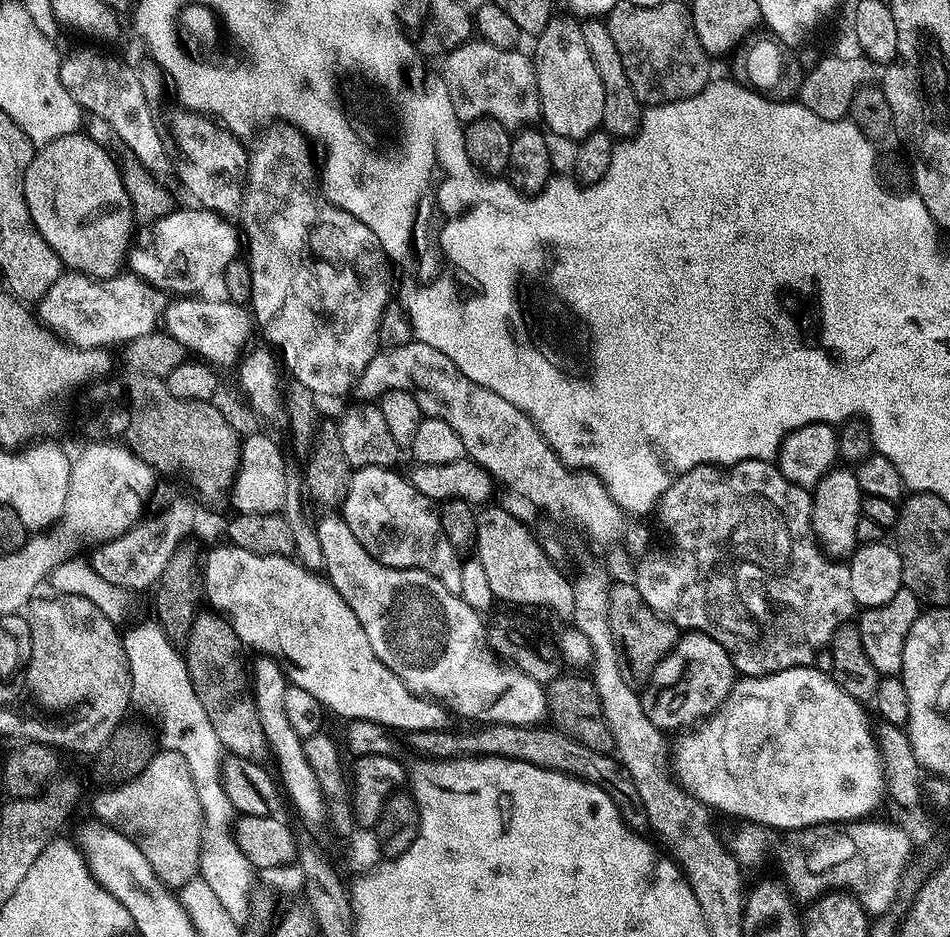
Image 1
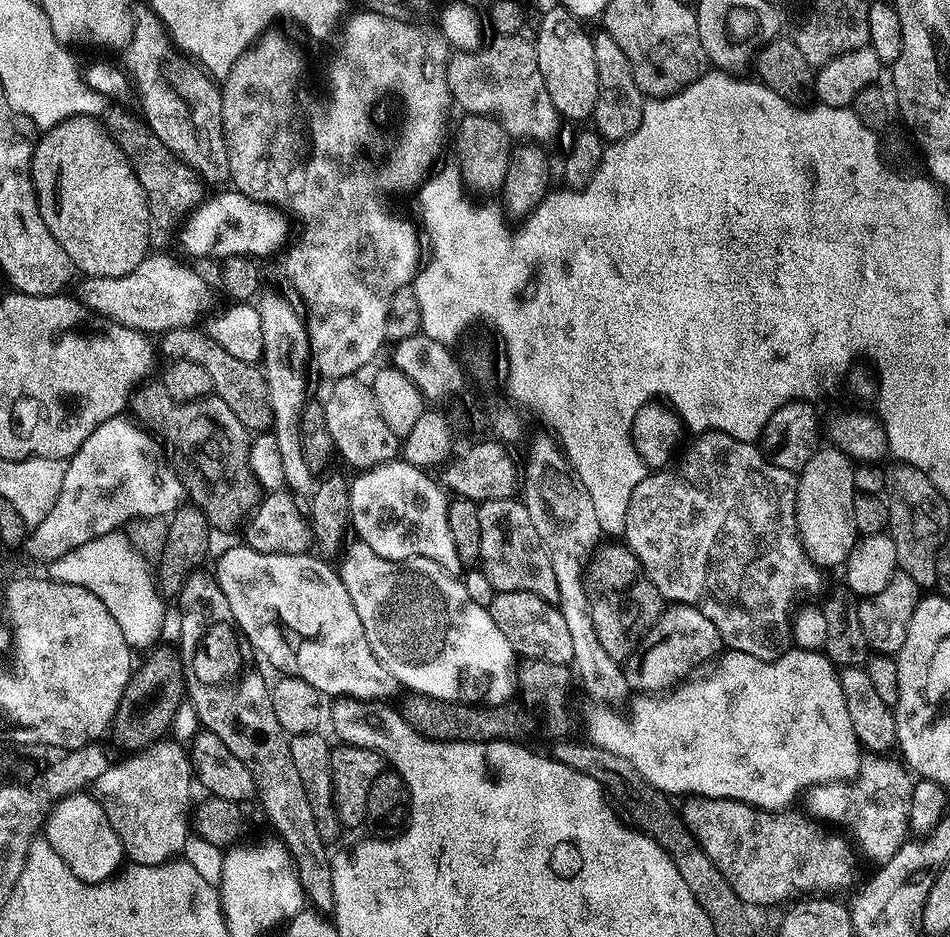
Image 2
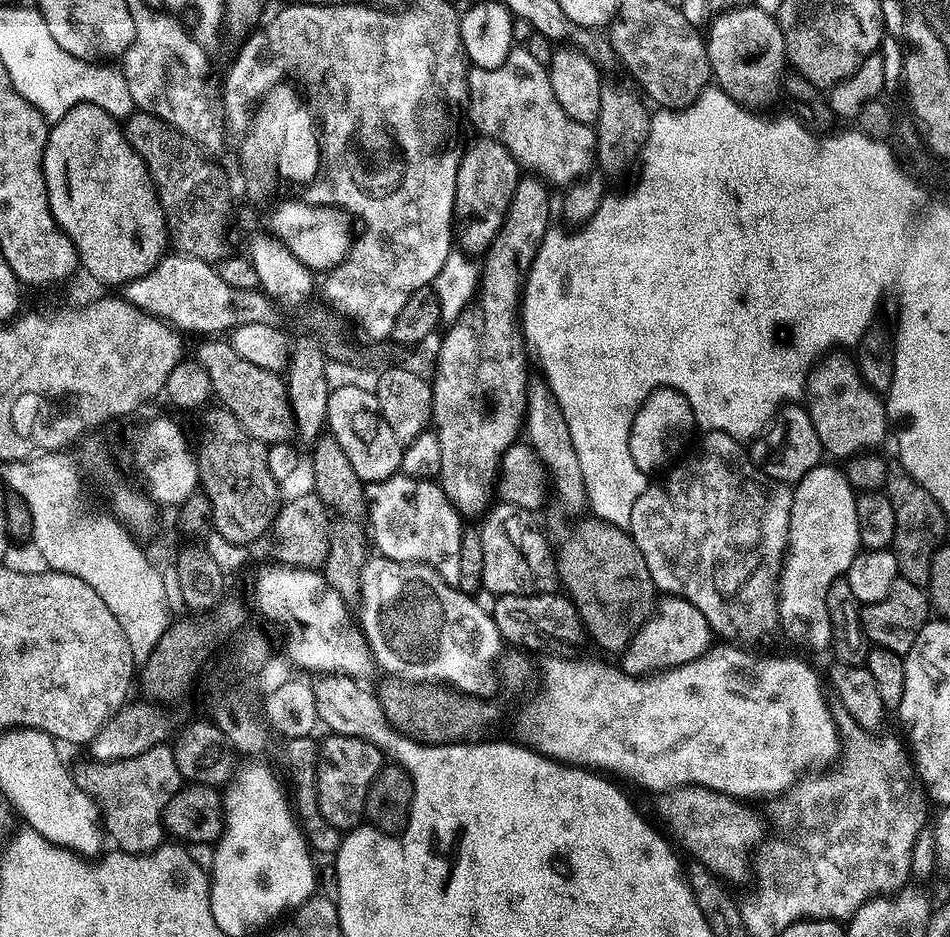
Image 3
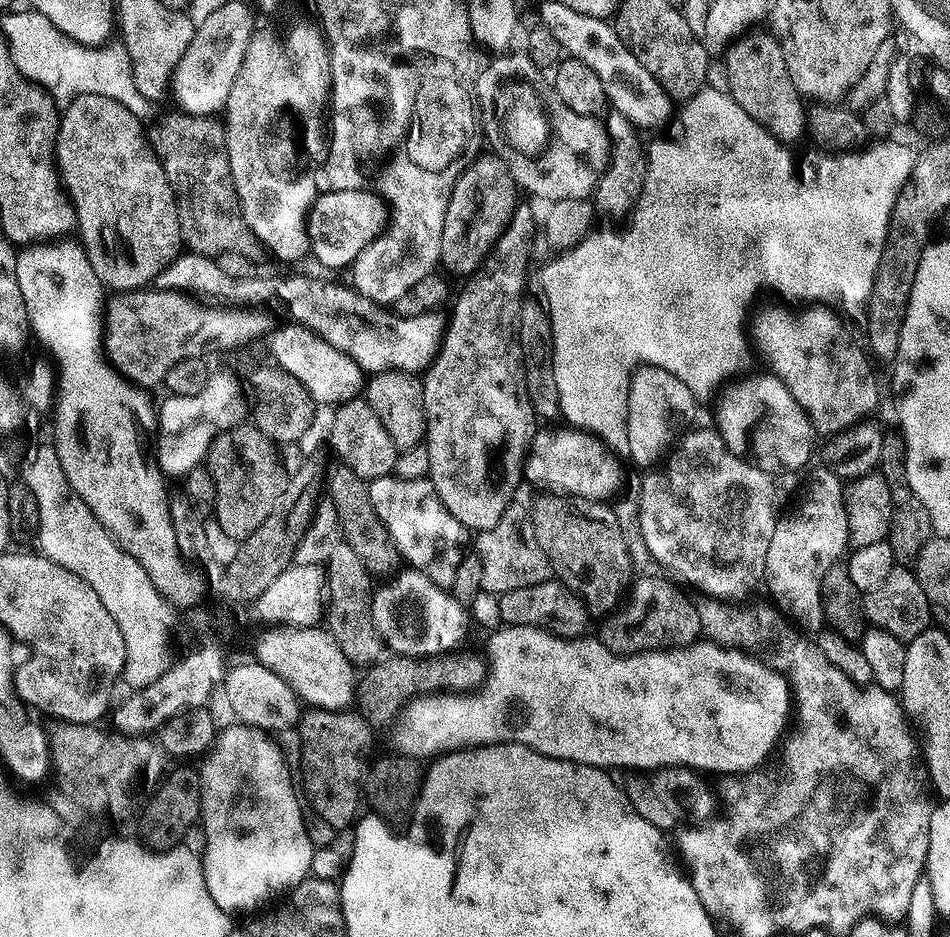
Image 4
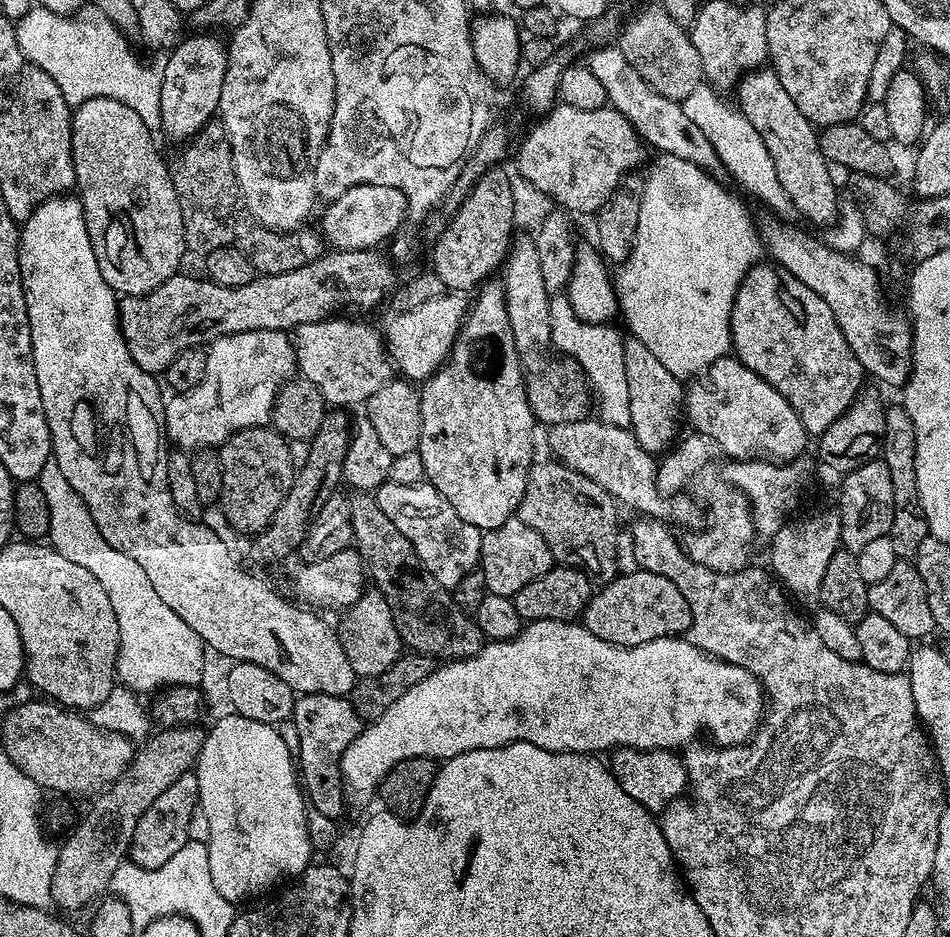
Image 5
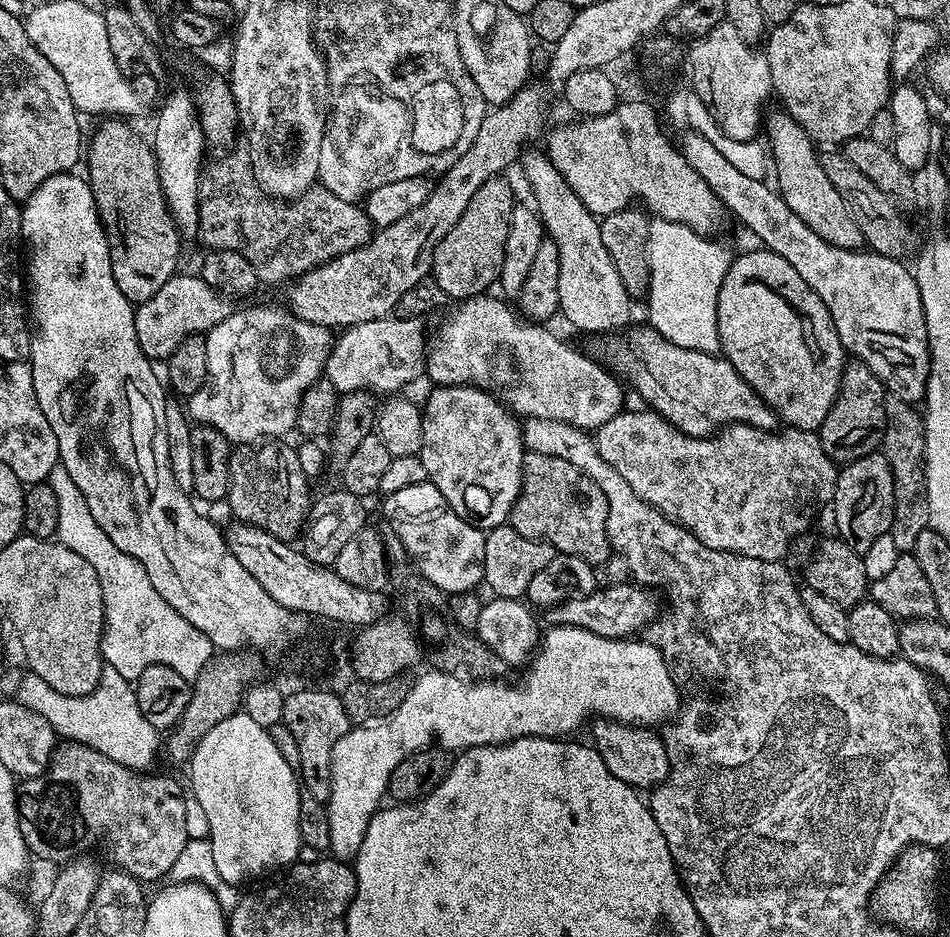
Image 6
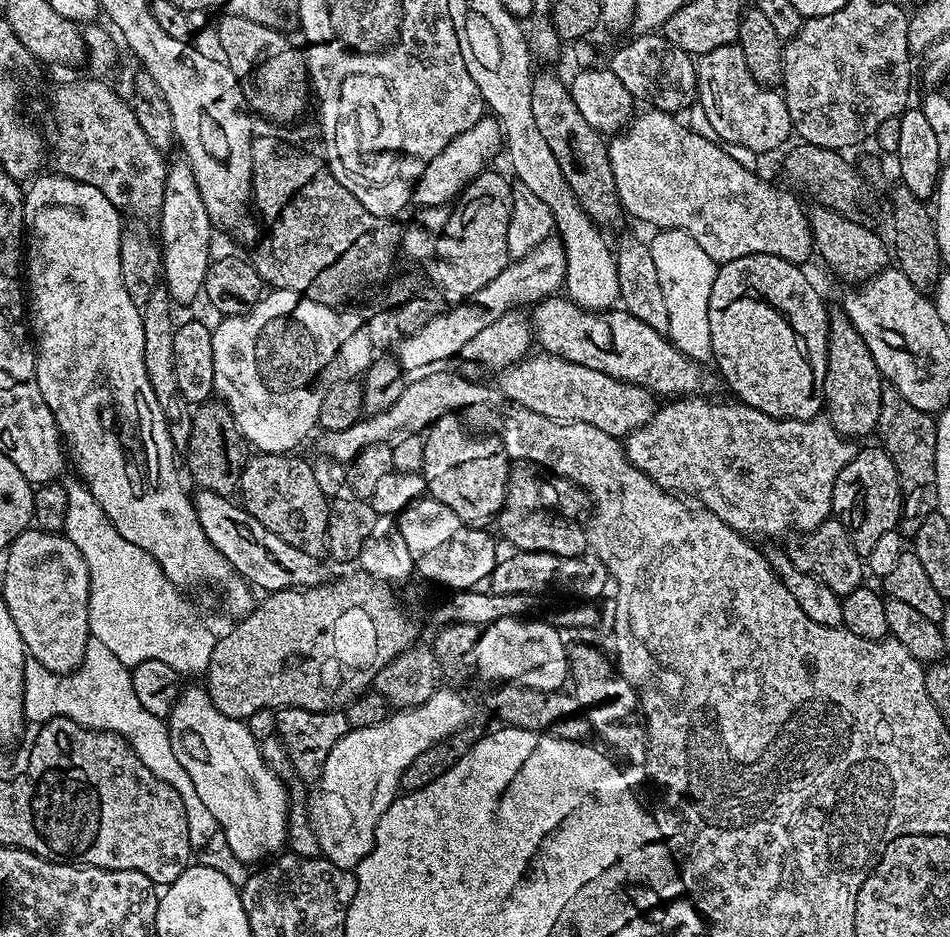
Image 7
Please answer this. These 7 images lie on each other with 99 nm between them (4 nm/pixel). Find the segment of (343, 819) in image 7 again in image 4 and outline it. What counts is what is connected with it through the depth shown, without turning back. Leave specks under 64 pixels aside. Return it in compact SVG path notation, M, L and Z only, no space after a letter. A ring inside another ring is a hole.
M501 626L501 627L499 627L499 628L497 628L497 629L495 629L495 631L493 631L493 632L492 632L492 633L491 633L491 635L489 635L489 636L492 636L492 637L490 637L490 638L489 638L489 640L488 640L488 681L486 681L486 682L485 682L485 684L484 684L484 689L482 689L482 690L481 690L481 692L480 692L480 693L478 693L478 694L477 694L477 696L456 696L456 695L460 695L460 694L444 694L444 695L448 695L448 696L427 696L427 695L428 695L428 694L424 694L424 695L421 695L421 696L420 696L420 697L419 697L419 698L416 698L416 699L414 699L414 700L412 700L412 701L411 701L411 704L410 704L410 709L411 709L411 708L412 708L412 721L410 721L410 722L409 722L409 724L408 724L408 725L406 725L406 726L405 726L405 728L404 728L404 736L405 736L405 738L406 738L406 739L408 739L408 744L409 744L409 746L410 746L410 747L412 747L412 748L416 748L416 752L417 752L417 753L416 753L416 752L415 752L415 755L416 755L416 756L417 756L417 757L420 757L420 758L425 758L425 757L424 757L424 756L428 756L428 757L427 757L427 758L435 758L435 757L437 757L437 756L439 756L439 755L441 755L441 754L443 754L443 753L445 753L445 752L455 752L455 751L457 751L457 750L463 750L463 749L466 749L466 748L479 748L479 747L481 747L481 746L483 746L483 745L486 745L486 744L525 744L525 746L526 746L526 747L527 747L527 748L533 748L533 750L535 750L535 751L536 751L536 752L537 752L537 753L538 753L538 754L542 754L542 755L543 755L543 756L549 756L549 757L550 757L550 758L554 758L554 759L555 759L555 760L572 760L572 761L573 761L573 762L575 762L575 763L576 763L576 764L589 764L589 765L590 765L590 766L594 766L594 767L595 767L595 768L603 768L603 769L605 769L605 770L613 770L613 769L612 769L612 768L636 768L636 769L632 769L632 770L639 770L639 771L640 771L640 772L641 772L641 773L644 773L644 774L652 774L652 773L654 773L654 772L656 772L656 771L657 771L657 770L661 770L661 769L664 769L664 768L683 768L683 767L686 767L686 768L691 768L691 769L692 769L692 771L693 771L693 772L699 772L699 773L701 773L701 774L709 774L709 773L708 773L708 772L728 772L728 773L724 773L724 774L748 774L748 773L751 773L751 772L752 772L752 771L753 771L753 770L756 770L756 769L759 769L759 768L760 768L760 767L761 767L761 765L763 765L763 764L760 764L760 763L762 763L762 762L763 762L763 760L764 760L764 759L766 759L766 758L767 758L767 756L768 756L768 755L770 755L770 754L771 754L771 752L772 752L772 751L774 751L774 750L775 750L775 748L776 748L776 751L777 751L777 748L778 748L778 745L779 745L779 744L780 744L780 743L781 743L781 740L782 740L782 737L783 737L783 736L784 736L784 735L785 735L785 732L784 732L784 727L786 727L786 726L787 726L787 724L788 724L788 711L790 711L790 710L791 710L791 708L794 708L794 696L793 696L793 693L792 693L792 692L791 692L791 691L790 691L790 681L789 681L789 679L788 679L788 677L787 677L787 675L785 675L785 673L784 673L784 672L783 672L783 671L780 671L780 670L777 670L777 669L774 669L774 668L770 668L770 667L768 667L768 665L767 665L767 664L763 664L763 663L762 663L762 661L761 661L761 660L758 660L758 659L756 659L756 657L755 657L755 656L753 656L753 655L751 655L751 654L749 654L749 653L748 653L748 652L747 652L747 651L744 651L744 650L741 650L741 649L739 649L739 648L737 648L737 647L735 647L735 646L725 646L725 645L723 645L723 644L714 644L714 643L711 643L711 642L697 642L697 643L695 643L695 644L688 644L688 645L687 645L687 647L685 647L685 648L680 648L680 649L669 649L669 650L661 650L661 651L658 651L658 652L647 652L647 653L637 653L637 654L636 654L636 655L635 655L635 656L618 656L618 655L616 655L616 653L614 653L614 652L612 652L612 651L611 651L611 650L610 650L610 649L609 649L609 648L607 648L607 647L606 647L606 645L605 645L605 644L604 644L604 642L603 642L603 639L600 639L600 638L596 638L596 640L588 640L588 639L589 639L589 638L565 638L565 637L562 637L562 636L555 636L555 635L554 635L554 633L553 633L553 632L545 632L545 631L544 631L544 629L543 629L543 628L514 628L514 627L511 627L511 626Z

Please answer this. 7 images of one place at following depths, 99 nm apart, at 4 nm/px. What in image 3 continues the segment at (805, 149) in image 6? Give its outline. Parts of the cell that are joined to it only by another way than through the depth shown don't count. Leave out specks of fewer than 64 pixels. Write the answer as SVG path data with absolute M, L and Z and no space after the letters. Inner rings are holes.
M729 8L712 17L706 28L708 61L715 83L730 98L745 106L768 104L782 84L780 70L786 66L780 21L760 8Z

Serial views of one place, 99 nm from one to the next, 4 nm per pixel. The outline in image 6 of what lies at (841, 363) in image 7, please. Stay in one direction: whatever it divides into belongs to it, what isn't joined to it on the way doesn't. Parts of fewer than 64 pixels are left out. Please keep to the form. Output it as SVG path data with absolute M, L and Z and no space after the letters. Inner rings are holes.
M849 359L840 379L840 393L836 395L830 414L818 429L822 450L833 462L847 462L866 456L881 447L884 431L884 397L886 389L880 379L861 360Z

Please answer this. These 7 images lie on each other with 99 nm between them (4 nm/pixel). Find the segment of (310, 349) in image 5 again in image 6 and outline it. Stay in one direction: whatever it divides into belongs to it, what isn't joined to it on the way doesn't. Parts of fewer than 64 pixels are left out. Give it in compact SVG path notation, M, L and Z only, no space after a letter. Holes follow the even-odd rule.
M385 318L362 322L345 328L335 337L328 361L324 363L324 376L337 392L371 392L396 394L411 380L421 379L425 371L426 342L420 320Z

